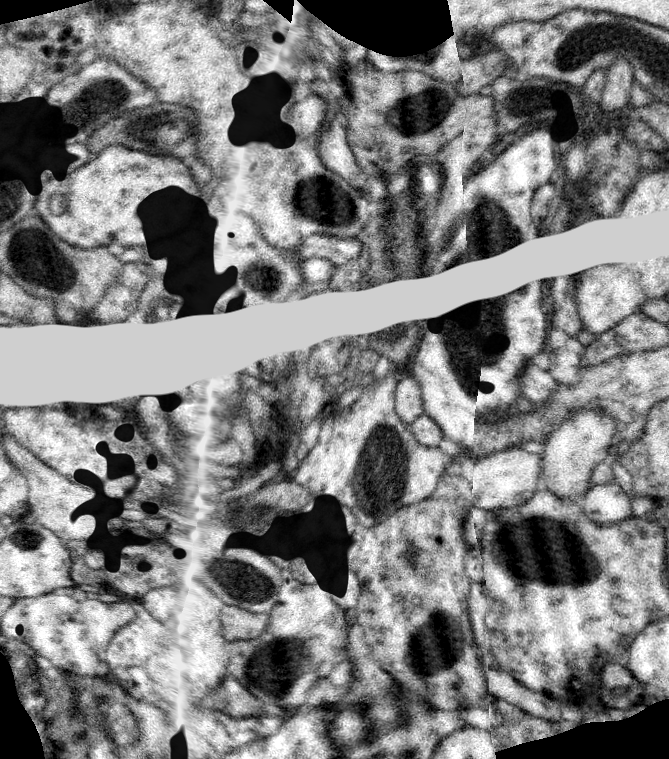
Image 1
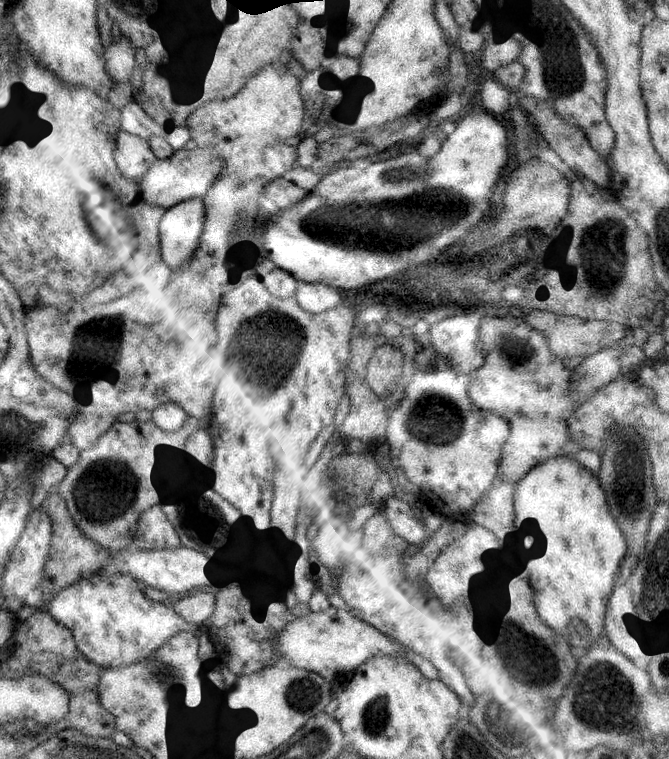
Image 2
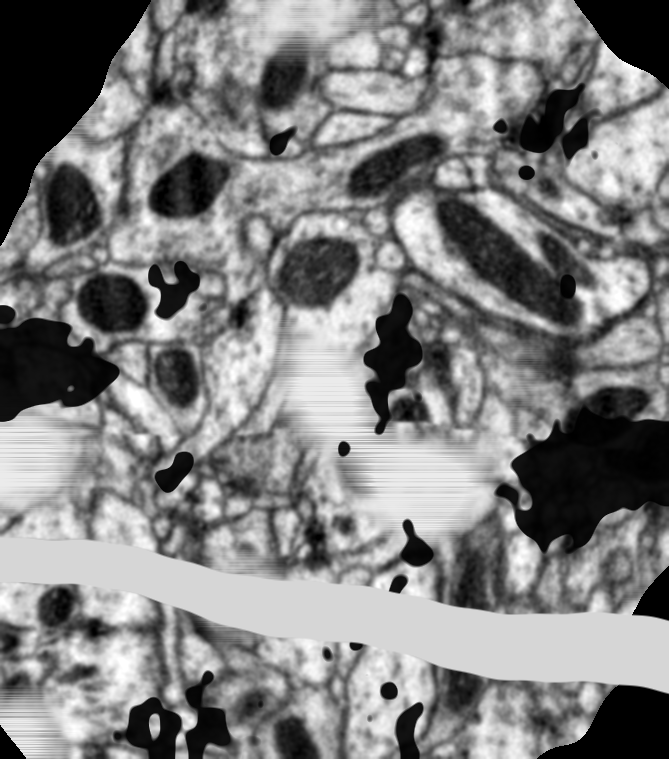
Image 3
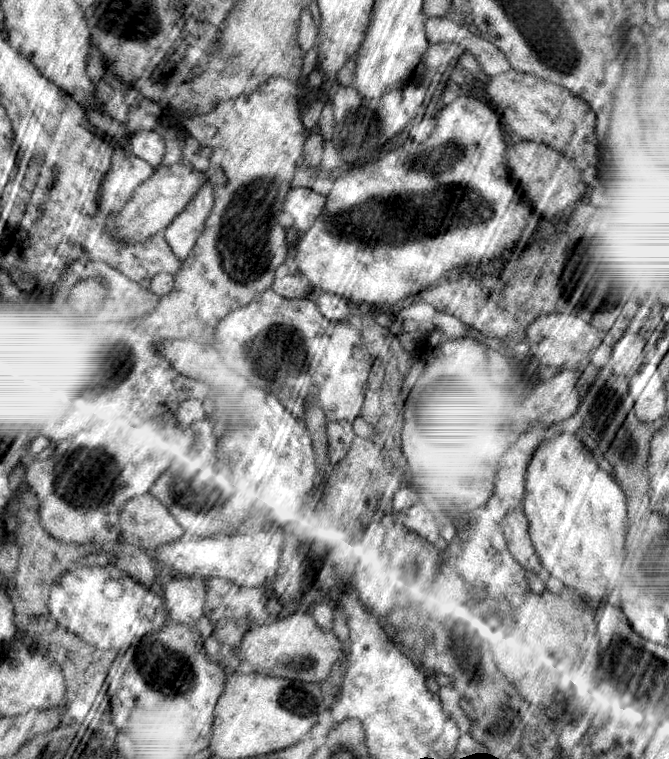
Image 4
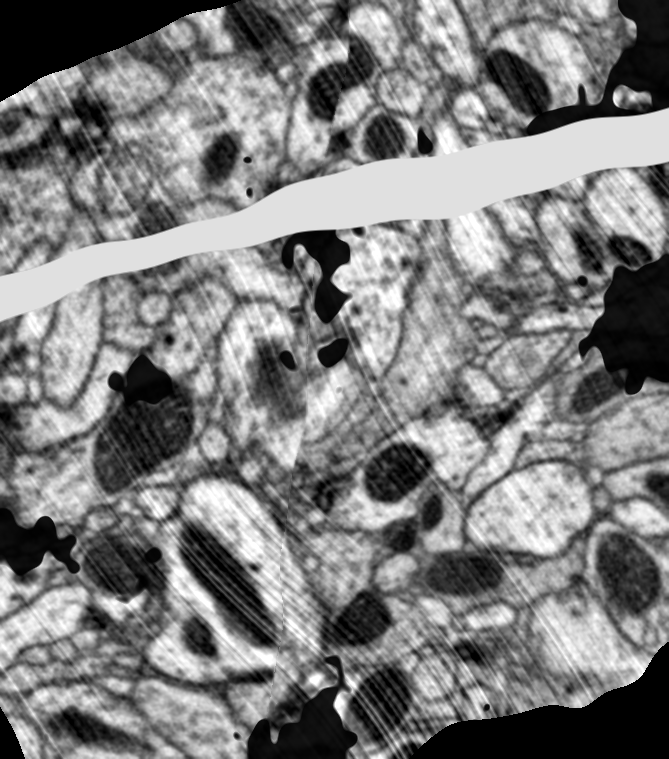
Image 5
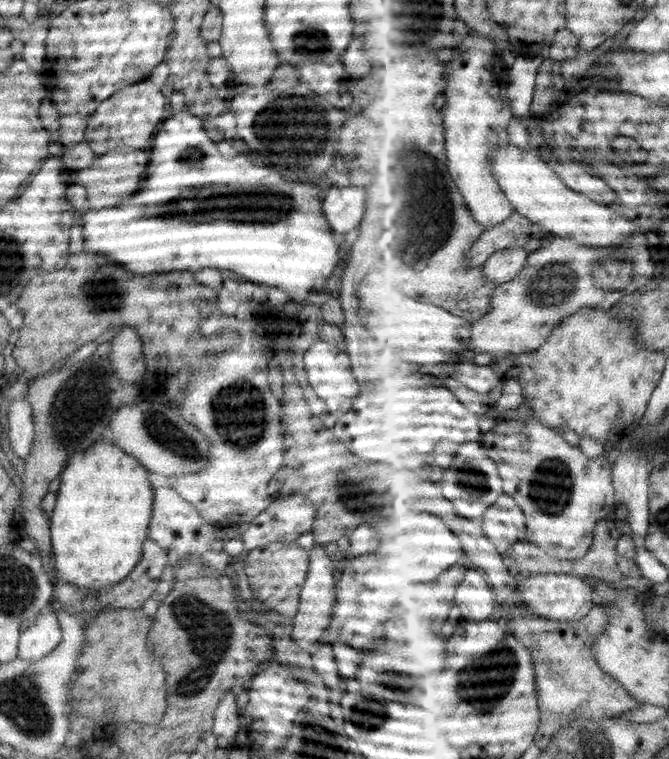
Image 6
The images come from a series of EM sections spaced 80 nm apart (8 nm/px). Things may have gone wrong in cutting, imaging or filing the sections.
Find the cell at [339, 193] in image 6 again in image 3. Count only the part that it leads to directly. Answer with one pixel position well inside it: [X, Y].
[450, 175]

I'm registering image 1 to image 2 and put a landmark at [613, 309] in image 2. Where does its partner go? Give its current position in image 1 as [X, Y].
[357, 115]

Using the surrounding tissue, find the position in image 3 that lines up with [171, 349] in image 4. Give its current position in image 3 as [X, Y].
[244, 211]

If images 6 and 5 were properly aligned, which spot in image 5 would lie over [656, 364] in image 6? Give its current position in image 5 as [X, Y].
[188, 77]

